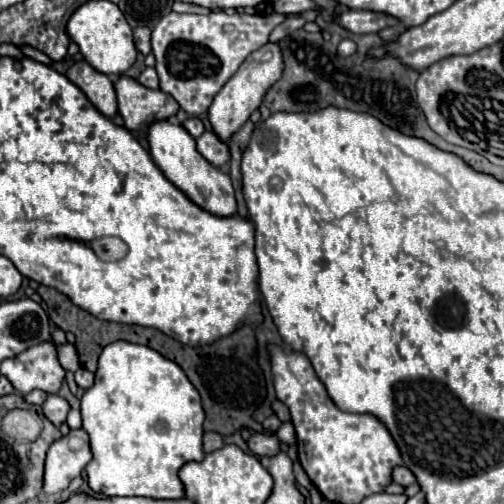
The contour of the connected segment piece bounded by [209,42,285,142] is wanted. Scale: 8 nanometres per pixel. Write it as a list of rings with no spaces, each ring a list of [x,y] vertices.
[[[267,42],[259,50],[247,56],[247,60],[241,64],[241,68],[231,76],[231,80],[221,88],[221,92],[213,98],[213,104],[209,108],[209,120],[213,124],[215,134],[221,140],[229,140],[233,132],[237,132],[247,120],[253,110],[259,108],[261,100],[265,98],[265,92],[281,78],[283,72],[283,52],[281,46],[275,42]]]

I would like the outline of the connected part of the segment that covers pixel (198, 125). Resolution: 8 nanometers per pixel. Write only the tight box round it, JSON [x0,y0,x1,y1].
[183,118,205,138]

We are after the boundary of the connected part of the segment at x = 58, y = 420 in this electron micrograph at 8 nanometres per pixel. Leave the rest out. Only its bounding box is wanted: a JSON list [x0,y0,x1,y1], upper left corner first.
[43,394,69,426]

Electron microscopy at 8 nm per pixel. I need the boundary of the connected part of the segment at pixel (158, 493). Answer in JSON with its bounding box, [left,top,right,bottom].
[81,340,205,498]

